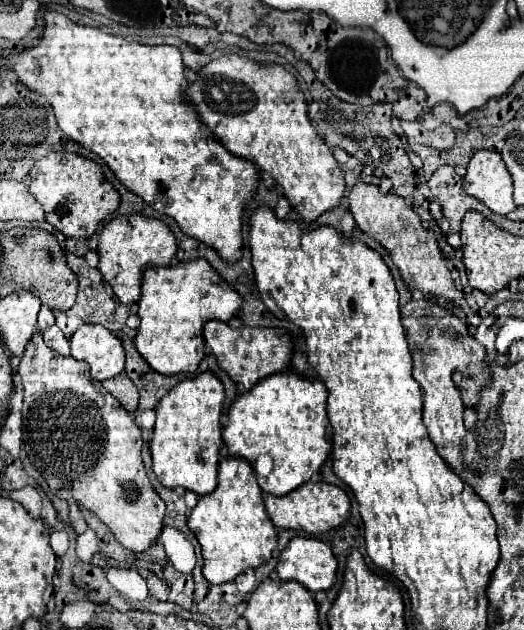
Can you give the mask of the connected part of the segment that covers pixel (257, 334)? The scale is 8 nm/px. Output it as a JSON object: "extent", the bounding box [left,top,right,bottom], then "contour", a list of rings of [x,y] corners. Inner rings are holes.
{"extent":[203,321,293,389],"contour":[[[209,321],[203,327],[205,345],[213,351],[217,363],[227,371],[227,375],[251,389],[259,379],[281,373],[289,369],[293,357],[293,341],[285,329],[271,329],[271,327],[231,327],[223,321]]]}

